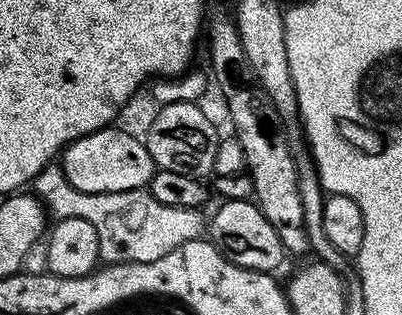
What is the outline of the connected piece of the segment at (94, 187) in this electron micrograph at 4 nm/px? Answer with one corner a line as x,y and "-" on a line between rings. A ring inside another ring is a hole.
107,128
70,143
60,155
60,165
68,184
80,192
128,192
144,190
154,179
156,167
145,141
126,130

